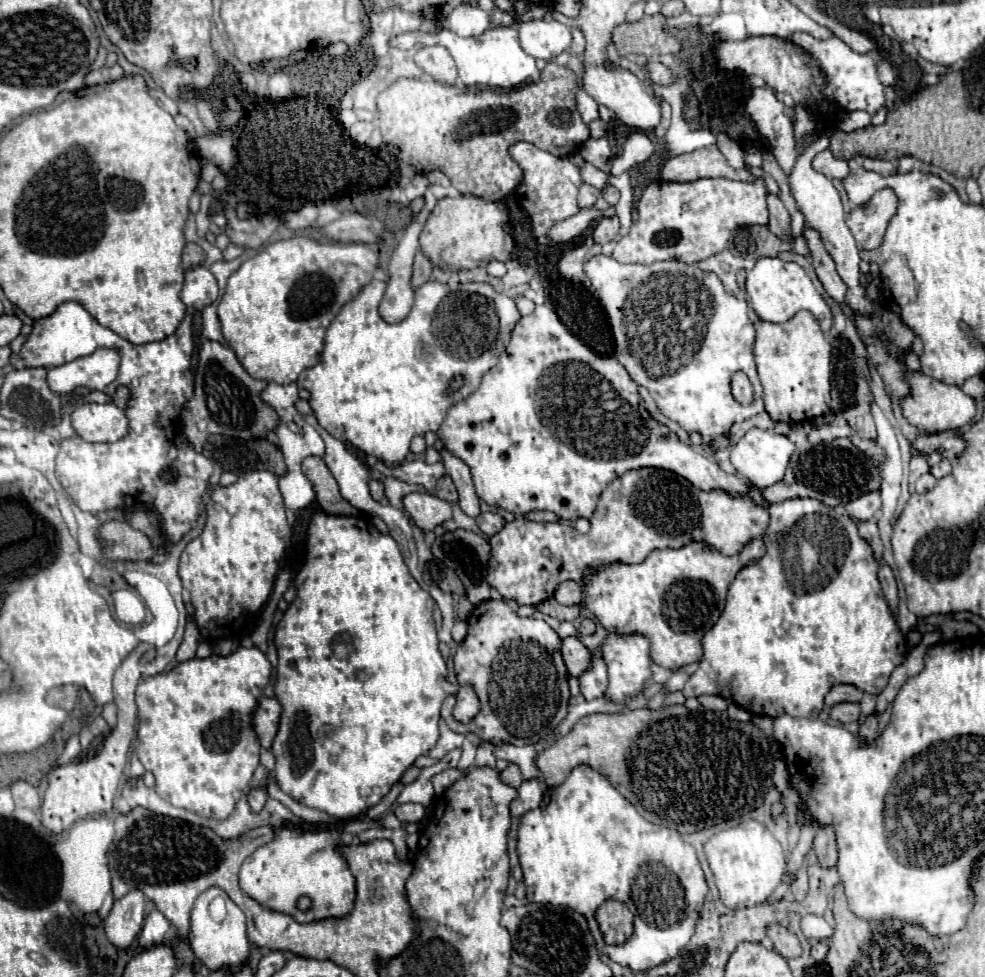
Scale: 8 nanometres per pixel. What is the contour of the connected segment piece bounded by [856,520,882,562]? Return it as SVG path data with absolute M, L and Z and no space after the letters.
M868 520L868 522L856 522L856 524L858 524L860 536L872 546L872 552L874 552L876 562L880 562L882 560L882 542L880 542L880 536L878 536L876 522L874 520Z

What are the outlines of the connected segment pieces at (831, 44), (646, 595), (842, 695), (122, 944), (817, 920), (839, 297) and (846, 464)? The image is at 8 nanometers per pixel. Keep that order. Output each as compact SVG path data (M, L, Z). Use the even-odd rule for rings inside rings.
M796 36L792 40L794 44L800 44L804 50L812 52L816 60L820 60L820 68L824 68L824 74L828 76L828 96L840 104L840 108L852 112L852 110L864 110L868 114L876 114L884 106L884 86L878 82L876 72L876 54L858 54L848 44L844 44L840 38L832 36L828 40L816 40L812 36Z
M752 540L744 550L736 556L722 556L708 544L692 542L684 548L672 550L656 550L642 564L610 564L596 574L588 576L588 586L582 590L582 600L586 608L600 620L606 632L640 632L650 638L652 644L652 660L668 670L680 670L682 666L694 664L702 660L702 636L716 624L720 612L724 610L726 592L736 578L736 574L748 564L760 560L766 554L766 546L762 540Z
M838 684L828 692L824 702L826 702L826 706L834 706L834 704L840 704L840 702L860 702L860 700L862 700L862 692L856 686Z
M130 890L126 896L114 902L110 914L104 920L104 930L108 940L118 948L128 948L138 932L142 930L144 920L144 892Z
M822 916L804 918L802 920L802 932L804 932L806 938L816 938L816 940L832 936L832 928L830 928L830 924Z
M804 226L802 236L806 238L806 244L808 244L808 250L810 250L814 268L816 268L816 276L818 276L818 280L822 282L824 290L826 290L836 302L842 304L842 308L844 308L844 312L846 312L848 316L852 316L854 312L844 306L846 286L844 286L844 282L840 280L840 276L838 276L838 272L836 272L836 264L834 264L832 256L828 256L828 250L824 248L824 242L822 242L820 234L818 234L814 228Z
M794 424L790 432L790 440L796 444L796 452L792 462L788 464L786 476L774 484L764 488L764 498L768 502L784 502L790 498L814 498L820 500L826 506L840 506L848 504L850 500L868 494L878 492L882 486L882 472L880 466L874 464L872 458L868 458L862 450L858 450L850 438L836 438L828 444L812 446L808 442L808 432L812 430L810 424Z

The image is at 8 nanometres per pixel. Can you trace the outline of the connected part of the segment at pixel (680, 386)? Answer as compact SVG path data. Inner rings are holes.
M604 254L592 256L584 264L584 272L596 288L596 294L610 318L616 340L616 360L626 368L638 386L644 386L650 392L664 416L678 422L686 432L702 434L702 448L708 454L714 454L712 442L720 436L726 436L734 422L748 420L764 410L762 384L758 380L756 364L752 358L754 326L746 314L746 302L728 294L716 274L704 272L680 260L622 264ZM738 370L746 372L754 384L752 406L740 406L730 394L730 378Z

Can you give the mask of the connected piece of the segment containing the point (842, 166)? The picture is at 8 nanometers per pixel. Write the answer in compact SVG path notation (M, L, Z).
M824 150L824 152L816 154L812 166L814 166L818 172L822 172L824 176L828 176L828 178L838 178L838 180L842 180L842 178L848 174L848 164L846 164L844 160L834 158L830 150Z

